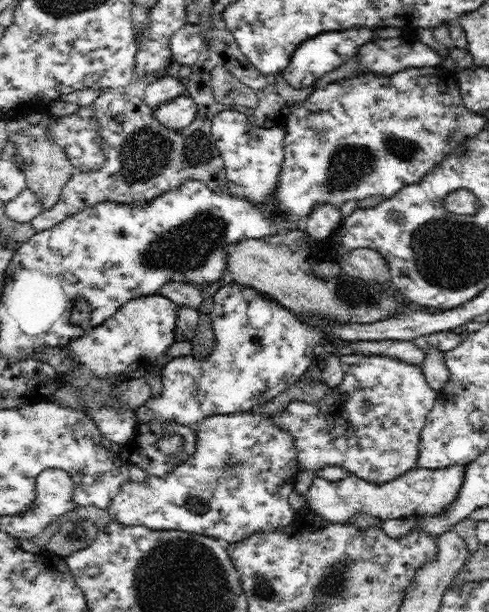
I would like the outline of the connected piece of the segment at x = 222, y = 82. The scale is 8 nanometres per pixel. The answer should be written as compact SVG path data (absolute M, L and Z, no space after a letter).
M216 66L212 70L211 87L213 97L220 104L228 105L230 108L246 106L254 109L258 106L255 90L232 76L224 66Z

